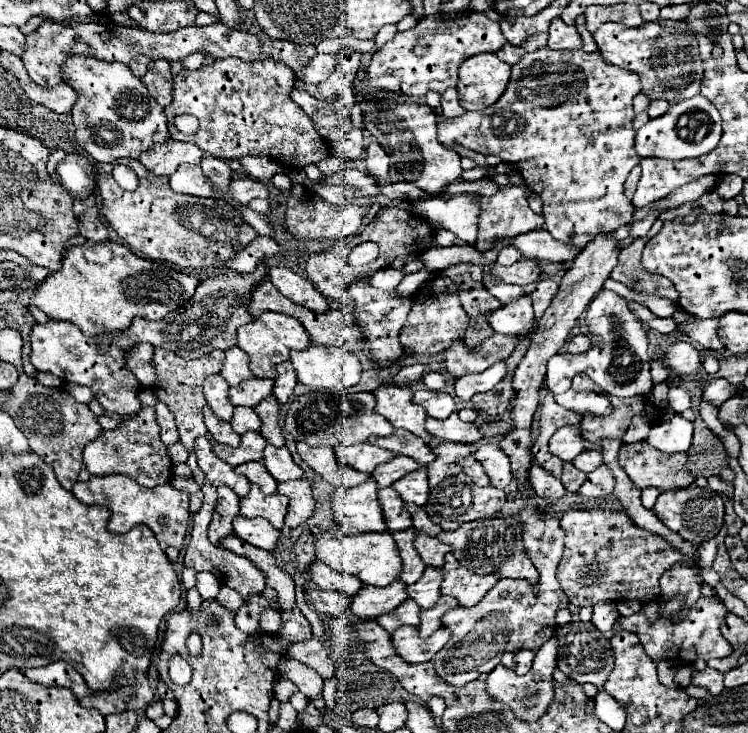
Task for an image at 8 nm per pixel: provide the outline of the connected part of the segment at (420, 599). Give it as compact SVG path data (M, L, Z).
M426 566L422 578L416 584L408 586L410 598L416 600L416 604L420 608L430 608L438 602L440 594L440 584L444 580L444 572L442 568L434 568L434 566Z

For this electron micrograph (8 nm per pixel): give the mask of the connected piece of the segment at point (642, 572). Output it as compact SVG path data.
M568 510L560 520L566 532L566 546L556 570L556 578L568 600L582 608L604 600L652 602L660 596L658 580L674 564L696 566L694 558L684 556L666 538L638 528L620 510Z

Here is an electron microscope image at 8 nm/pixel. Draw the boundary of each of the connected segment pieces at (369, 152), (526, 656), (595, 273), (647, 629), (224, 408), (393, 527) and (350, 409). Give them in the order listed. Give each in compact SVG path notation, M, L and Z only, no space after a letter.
M370 142L370 146L366 148L366 162L368 162L368 174L376 178L384 178L390 170L388 154L382 150L378 142Z
M526 650L516 652L516 654L514 654L514 660L516 660L516 674L526 674L526 672L530 670L532 658L534 658L534 652L526 652Z
M600 232L596 234L582 250L580 254L572 260L572 266L566 270L560 288L556 292L556 296L552 298L552 304L548 306L548 310L544 312L544 316L538 320L538 332L532 336L532 344L528 348L528 352L524 354L522 362L518 364L516 372L514 372L514 380L512 386L516 390L516 398L514 398L514 406L512 406L512 418L514 418L514 428L512 432L500 442L502 450L510 456L512 462L512 474L518 478L518 484L522 486L526 482L526 468L530 468L530 424L532 424L532 416L540 404L538 400L538 390L542 388L544 376L546 376L546 362L552 354L560 352L560 348L564 346L572 326L576 324L576 318L584 312L584 308L590 304L592 296L602 288L602 284L606 282L606 278L610 276L612 268L618 262L618 240L614 238L614 234L610 232Z
M702 596L694 608L690 610L690 614L686 616L686 620L678 622L678 624L672 624L670 622L670 616L674 612L680 610L680 604L678 602L668 602L664 608L660 608L660 616L654 624L646 624L646 616L642 612L638 614L632 614L628 618L620 618L616 624L614 624L614 630L630 630L630 632L636 632L640 636L640 642L644 644L644 650L650 652L650 656L658 662L658 660L680 660L680 662L692 662L694 658L704 658L704 660L710 660L710 658L724 658L728 656L732 650L730 650L730 644L726 642L726 638L720 634L720 624L724 622L728 610L724 606L724 602L718 598L718 596Z
M212 374L204 380L206 402L218 414L218 418L222 418L222 420L230 420L232 412L234 412L234 404L230 402L228 390L230 390L230 386L220 374Z
M392 486L386 488L386 490L380 490L378 500L382 504L382 512L384 512L384 518L386 518L390 532L406 530L406 528L412 526L412 516L406 510L404 500L400 498L400 494Z
M308 392L294 398L290 404L284 418L284 428L298 442L306 442L310 446L352 446L366 442L370 436L390 436L394 426L384 416L378 416L374 406L376 398L372 392Z

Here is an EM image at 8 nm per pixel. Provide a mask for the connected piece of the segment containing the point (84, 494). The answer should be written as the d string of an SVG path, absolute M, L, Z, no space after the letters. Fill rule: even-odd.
M112 474L112 476L90 476L88 482L76 482L72 488L74 496L84 504L100 504L110 510L108 530L114 534L126 534L138 524L146 524L158 538L162 550L178 548L182 550L188 520L190 520L190 496L182 490L176 490L170 484L158 488L146 488L134 482L130 476Z

